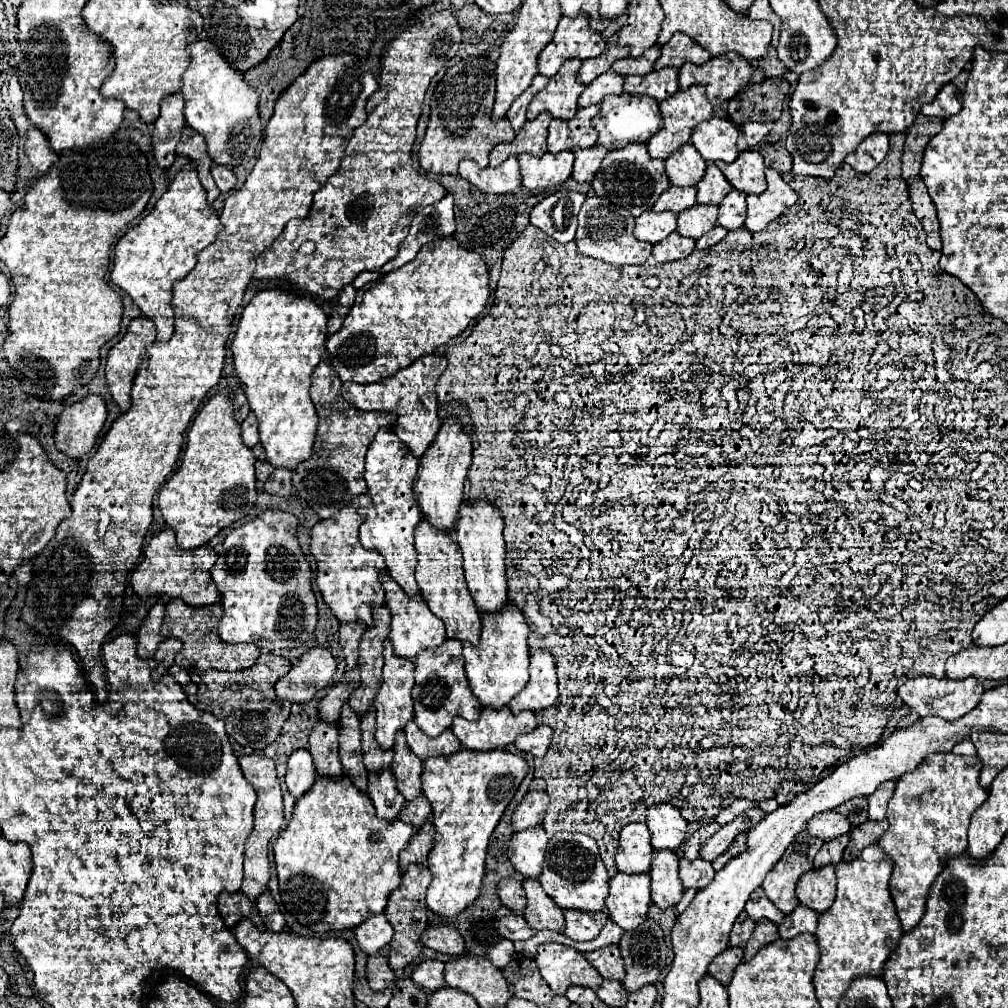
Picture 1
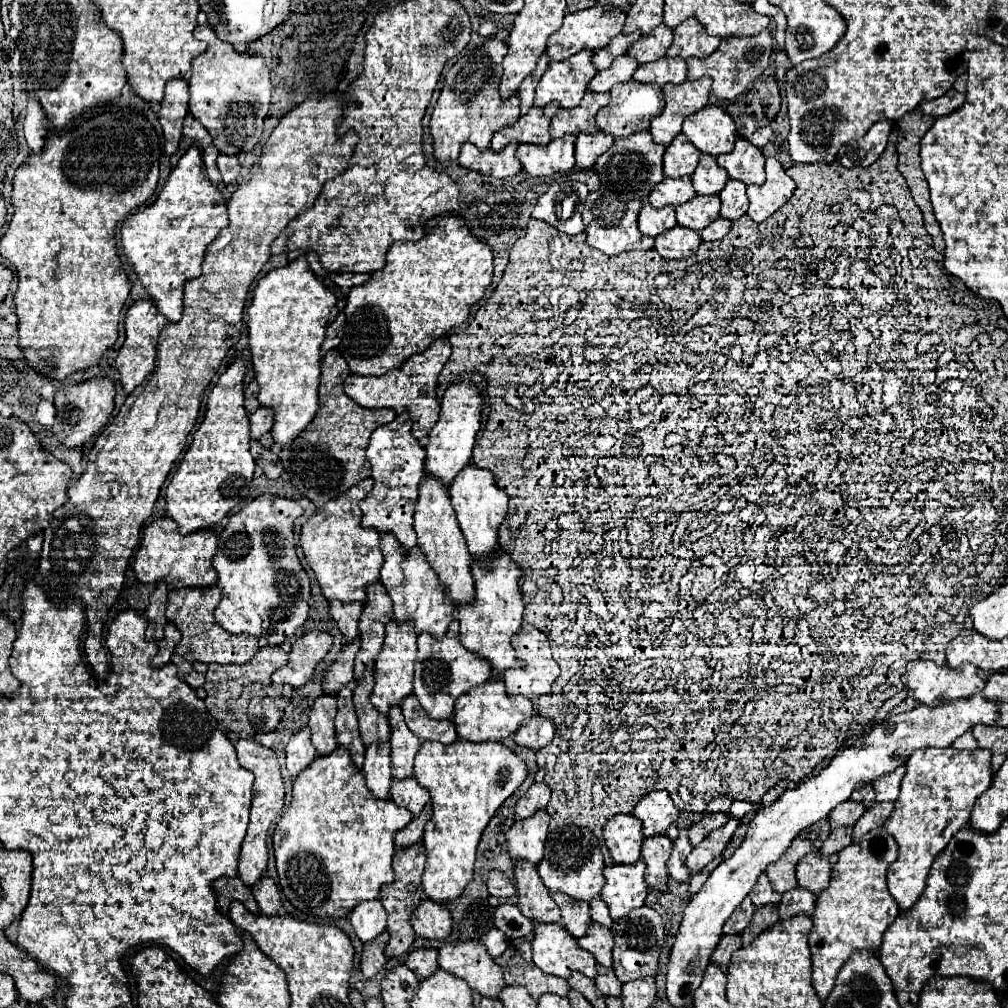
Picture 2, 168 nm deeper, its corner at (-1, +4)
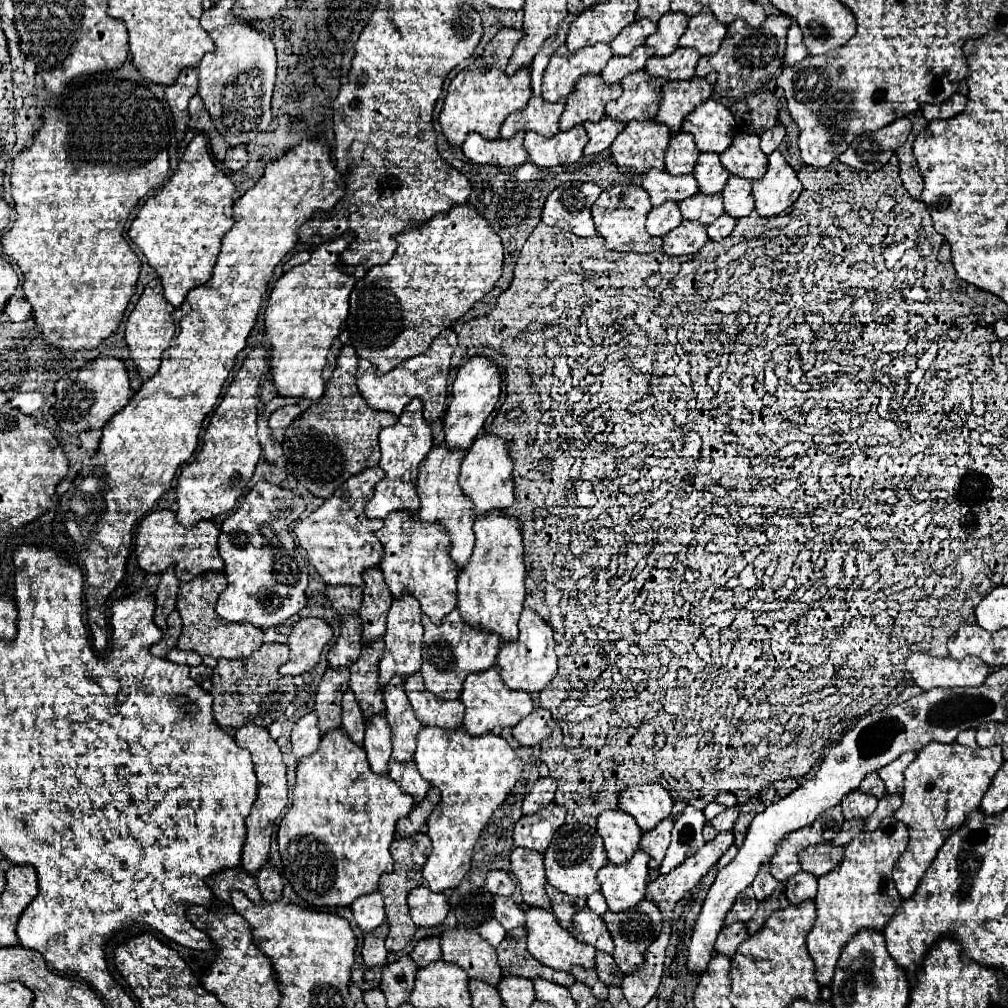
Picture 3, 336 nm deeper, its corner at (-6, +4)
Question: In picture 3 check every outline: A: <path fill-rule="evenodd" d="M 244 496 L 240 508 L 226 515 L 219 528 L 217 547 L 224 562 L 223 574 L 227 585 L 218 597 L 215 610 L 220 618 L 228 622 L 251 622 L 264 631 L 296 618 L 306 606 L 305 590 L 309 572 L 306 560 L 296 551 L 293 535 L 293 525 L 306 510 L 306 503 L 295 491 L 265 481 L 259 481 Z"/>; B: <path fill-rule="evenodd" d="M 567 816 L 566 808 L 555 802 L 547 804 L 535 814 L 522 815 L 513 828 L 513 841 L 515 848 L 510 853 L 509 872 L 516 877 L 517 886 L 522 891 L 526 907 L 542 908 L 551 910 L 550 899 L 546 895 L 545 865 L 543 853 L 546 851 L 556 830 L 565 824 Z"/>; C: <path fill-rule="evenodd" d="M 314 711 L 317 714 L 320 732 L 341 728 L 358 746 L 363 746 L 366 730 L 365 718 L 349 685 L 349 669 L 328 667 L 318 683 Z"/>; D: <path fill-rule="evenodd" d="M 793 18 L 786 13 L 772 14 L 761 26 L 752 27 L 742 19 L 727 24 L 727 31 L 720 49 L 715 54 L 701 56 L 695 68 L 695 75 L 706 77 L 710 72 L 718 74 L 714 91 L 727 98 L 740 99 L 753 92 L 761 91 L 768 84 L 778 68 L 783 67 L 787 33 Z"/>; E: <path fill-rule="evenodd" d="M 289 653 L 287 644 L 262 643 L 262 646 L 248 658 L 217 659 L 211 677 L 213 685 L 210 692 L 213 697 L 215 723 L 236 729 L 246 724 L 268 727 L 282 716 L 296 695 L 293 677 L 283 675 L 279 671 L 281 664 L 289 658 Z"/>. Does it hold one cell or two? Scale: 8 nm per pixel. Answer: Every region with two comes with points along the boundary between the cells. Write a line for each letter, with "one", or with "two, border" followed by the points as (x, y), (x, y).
A: one
B: two, border (515, 847), (525, 847), (542, 853)
C: two, border (349, 688), (343, 694), (341, 700), (341, 727)
D: one
E: one

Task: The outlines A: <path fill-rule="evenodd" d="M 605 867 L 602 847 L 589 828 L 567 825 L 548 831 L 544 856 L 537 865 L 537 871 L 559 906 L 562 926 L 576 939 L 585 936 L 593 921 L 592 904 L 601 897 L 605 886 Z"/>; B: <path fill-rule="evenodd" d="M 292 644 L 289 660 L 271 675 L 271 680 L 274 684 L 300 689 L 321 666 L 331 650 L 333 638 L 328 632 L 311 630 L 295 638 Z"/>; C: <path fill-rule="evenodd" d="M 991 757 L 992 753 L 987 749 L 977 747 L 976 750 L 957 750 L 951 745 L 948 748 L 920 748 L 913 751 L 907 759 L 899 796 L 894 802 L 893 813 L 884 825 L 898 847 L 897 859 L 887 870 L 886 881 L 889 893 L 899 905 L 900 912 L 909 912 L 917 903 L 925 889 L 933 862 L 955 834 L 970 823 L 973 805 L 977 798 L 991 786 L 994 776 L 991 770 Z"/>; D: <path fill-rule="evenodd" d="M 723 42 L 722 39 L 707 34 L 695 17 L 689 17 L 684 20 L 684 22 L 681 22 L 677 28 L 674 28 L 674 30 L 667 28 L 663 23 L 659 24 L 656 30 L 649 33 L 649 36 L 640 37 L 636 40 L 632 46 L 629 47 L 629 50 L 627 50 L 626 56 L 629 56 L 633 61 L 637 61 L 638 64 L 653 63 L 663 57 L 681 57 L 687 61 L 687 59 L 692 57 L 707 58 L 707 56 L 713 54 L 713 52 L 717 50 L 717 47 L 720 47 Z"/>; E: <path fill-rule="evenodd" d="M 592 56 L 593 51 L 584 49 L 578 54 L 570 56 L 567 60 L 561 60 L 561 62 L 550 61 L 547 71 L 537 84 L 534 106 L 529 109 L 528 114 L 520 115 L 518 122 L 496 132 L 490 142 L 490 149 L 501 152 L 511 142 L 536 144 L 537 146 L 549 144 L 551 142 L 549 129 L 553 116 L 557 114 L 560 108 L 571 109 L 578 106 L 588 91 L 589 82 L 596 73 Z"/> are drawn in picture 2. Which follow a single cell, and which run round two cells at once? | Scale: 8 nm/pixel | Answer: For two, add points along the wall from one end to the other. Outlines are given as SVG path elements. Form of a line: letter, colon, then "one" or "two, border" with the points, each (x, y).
A: two, border (551, 893), (562, 892), (575, 899), (583, 899), (591, 904)
B: one
C: one
D: two, border (673, 30), (671, 43), (666, 49), (666, 56)
E: two, border (534, 104), (540, 108), (550, 101), (555, 101), (560, 107)

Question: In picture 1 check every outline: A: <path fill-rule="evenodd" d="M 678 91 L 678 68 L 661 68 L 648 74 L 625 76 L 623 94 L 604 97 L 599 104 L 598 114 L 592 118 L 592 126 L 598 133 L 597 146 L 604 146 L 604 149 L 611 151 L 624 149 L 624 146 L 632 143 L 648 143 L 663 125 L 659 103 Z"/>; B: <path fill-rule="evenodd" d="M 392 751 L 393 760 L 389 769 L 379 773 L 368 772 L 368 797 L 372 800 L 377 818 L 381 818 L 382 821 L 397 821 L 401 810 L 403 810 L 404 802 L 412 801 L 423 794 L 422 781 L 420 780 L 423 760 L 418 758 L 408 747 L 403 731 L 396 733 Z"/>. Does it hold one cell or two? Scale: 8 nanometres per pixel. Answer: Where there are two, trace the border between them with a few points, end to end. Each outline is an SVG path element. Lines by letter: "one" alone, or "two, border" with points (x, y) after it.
A: two, border (623, 91), (632, 94), (648, 95), (659, 102)
B: two, border (390, 768), (394, 776), (395, 787), (406, 800)

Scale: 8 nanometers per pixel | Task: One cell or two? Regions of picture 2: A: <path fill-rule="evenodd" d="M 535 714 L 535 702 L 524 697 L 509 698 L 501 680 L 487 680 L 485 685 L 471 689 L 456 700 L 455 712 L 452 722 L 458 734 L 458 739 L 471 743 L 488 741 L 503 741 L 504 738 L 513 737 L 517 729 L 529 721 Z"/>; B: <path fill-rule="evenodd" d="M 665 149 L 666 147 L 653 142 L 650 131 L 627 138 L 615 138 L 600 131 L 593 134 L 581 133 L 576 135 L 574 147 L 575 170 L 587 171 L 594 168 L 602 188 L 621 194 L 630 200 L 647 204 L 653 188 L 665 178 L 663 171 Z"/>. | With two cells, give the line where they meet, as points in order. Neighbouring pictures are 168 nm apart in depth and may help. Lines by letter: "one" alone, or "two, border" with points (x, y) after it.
A: one
B: two, border (615, 138), (596, 160), (593, 165), (594, 167)

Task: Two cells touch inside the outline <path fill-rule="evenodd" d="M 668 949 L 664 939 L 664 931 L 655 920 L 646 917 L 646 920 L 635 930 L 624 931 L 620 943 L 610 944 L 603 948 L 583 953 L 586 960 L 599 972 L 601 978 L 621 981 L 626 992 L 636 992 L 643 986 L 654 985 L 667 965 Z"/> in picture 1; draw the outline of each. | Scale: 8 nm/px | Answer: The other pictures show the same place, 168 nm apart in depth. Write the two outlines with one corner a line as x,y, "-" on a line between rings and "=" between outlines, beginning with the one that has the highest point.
646,917
646,920
635,930
624,931
617,944
624,962
625,976
621,983
626,992
636,992
643,986
654,985
667,965
668,949
664,939
664,931
655,920
=
616,944
585,952
583,956
592,964
593,968
596,968
601,978
612,981
622,981
624,979
624,962

